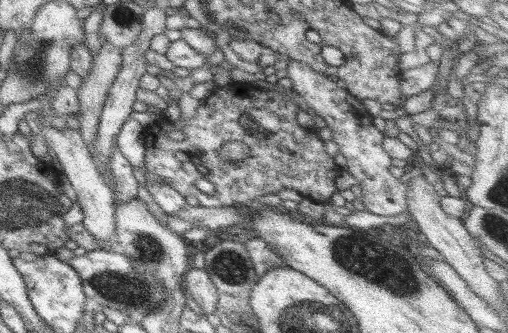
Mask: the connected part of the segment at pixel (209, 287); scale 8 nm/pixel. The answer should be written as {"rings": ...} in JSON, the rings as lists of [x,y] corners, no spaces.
{"rings":[[[204,268],[187,269],[182,277],[182,289],[202,309],[204,317],[214,312],[217,293],[211,277],[206,273]]]}

